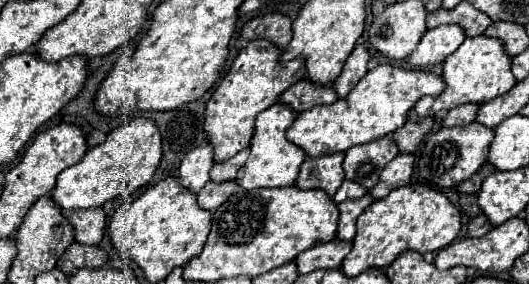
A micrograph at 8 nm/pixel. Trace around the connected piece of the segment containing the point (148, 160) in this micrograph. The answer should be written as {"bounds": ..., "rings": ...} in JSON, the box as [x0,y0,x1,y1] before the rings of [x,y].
{"bounds":[51,118,163,212],"rings":[[[135,118],[129,124],[109,132],[103,144],[89,148],[77,164],[65,168],[57,176],[57,186],[51,196],[65,212],[103,206],[115,196],[129,196],[145,186],[153,178],[161,156],[163,140],[157,124],[147,118]]]}

